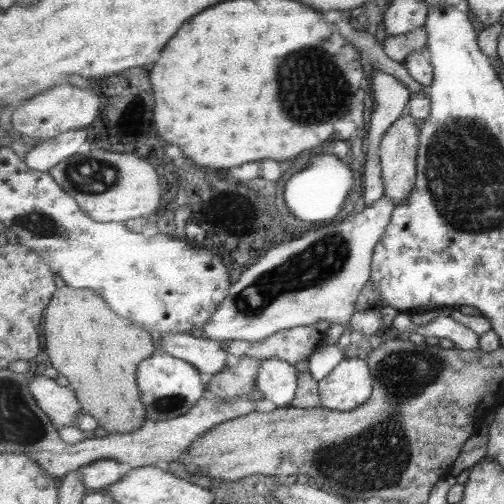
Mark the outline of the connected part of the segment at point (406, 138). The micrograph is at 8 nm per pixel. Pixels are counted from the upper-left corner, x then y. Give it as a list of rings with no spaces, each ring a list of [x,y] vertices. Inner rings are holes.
[[[408,110],[395,121],[395,124],[386,130],[380,144],[380,159],[382,164],[382,177],[386,184],[386,195],[395,201],[397,208],[403,208],[410,198],[412,190],[416,187],[418,179],[418,152],[421,146],[420,127],[417,120]]]

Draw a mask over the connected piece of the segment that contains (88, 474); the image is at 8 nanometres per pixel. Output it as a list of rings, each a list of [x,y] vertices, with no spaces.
[[[103,459],[95,461],[79,468],[83,482],[89,488],[99,491],[105,491],[107,487],[118,483],[128,473],[128,466],[115,459]]]

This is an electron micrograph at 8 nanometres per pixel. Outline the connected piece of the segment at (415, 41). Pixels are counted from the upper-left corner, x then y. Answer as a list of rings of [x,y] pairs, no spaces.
[[[425,27],[416,28],[414,31],[401,36],[387,36],[383,41],[385,52],[393,59],[402,63],[412,52],[427,50],[430,34]]]

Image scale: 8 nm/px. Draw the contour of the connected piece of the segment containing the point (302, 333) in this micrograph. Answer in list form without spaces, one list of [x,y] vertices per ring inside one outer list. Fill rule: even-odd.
[[[329,321],[311,326],[299,326],[280,330],[277,334],[259,342],[242,340],[223,341],[224,349],[234,358],[250,356],[261,361],[281,359],[292,365],[305,362],[326,340]]]

